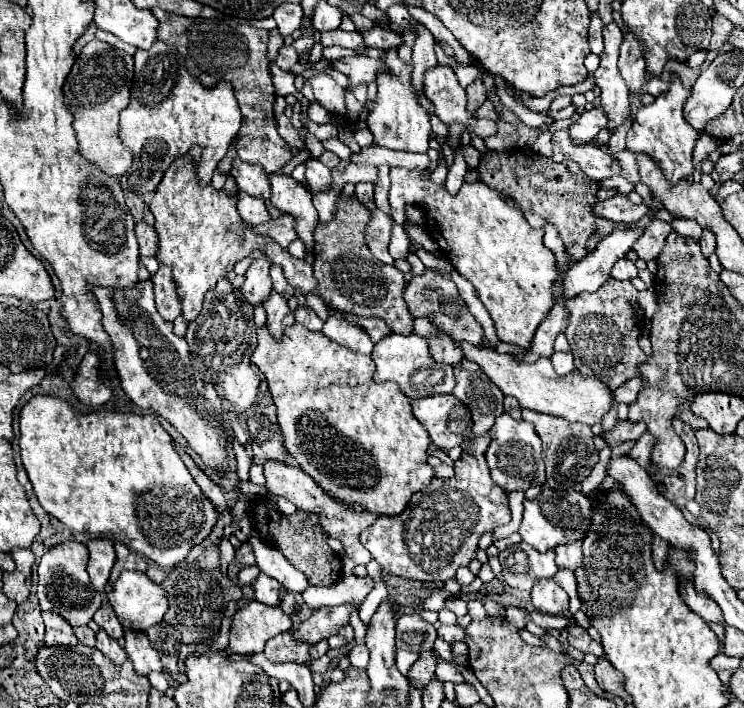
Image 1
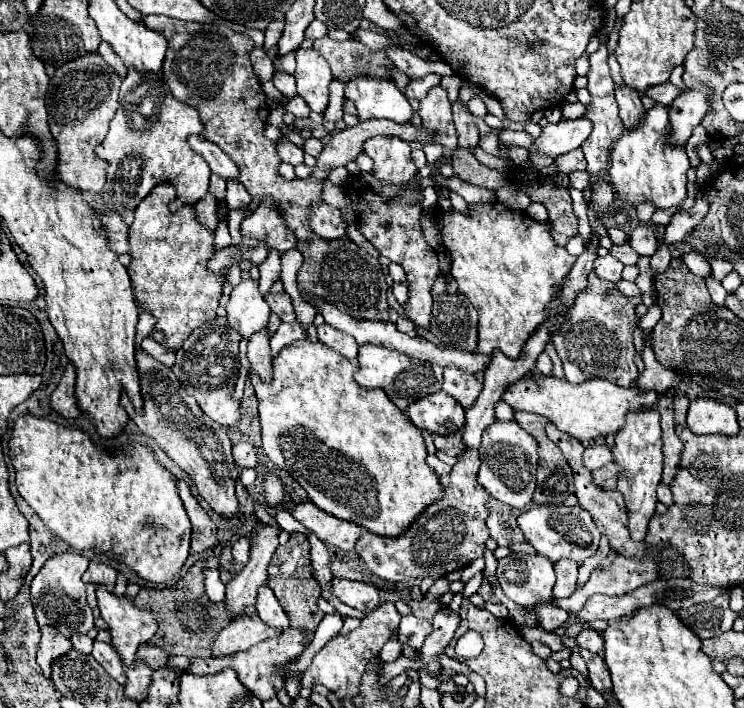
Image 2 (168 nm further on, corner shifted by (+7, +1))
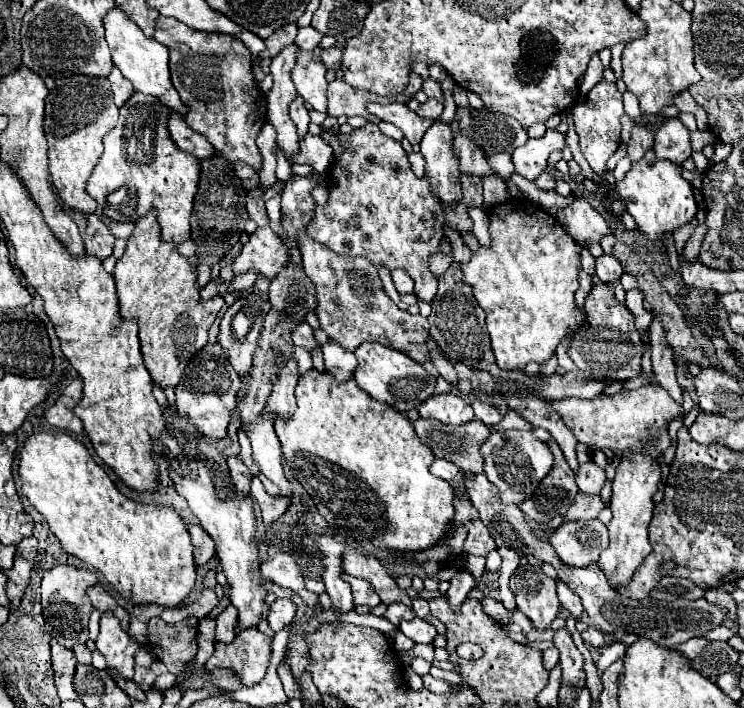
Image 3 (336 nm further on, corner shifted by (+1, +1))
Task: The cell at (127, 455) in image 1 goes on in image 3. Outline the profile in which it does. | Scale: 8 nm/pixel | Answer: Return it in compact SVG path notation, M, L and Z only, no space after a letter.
M61 431L29 435L19 453L19 477L23 483L23 495L49 523L53 535L61 541L61 547L69 555L75 555L101 571L123 597L163 607L177 607L191 593L195 585L193 545L179 513L169 505L143 505L131 497L125 497L107 471L93 461L91 453L79 439Z

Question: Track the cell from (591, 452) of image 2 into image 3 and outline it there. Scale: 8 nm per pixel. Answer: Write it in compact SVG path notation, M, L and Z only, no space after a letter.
M587 461L579 465L579 473L577 473L577 485L583 493L599 493L603 483L605 483L605 471L595 463L595 461Z

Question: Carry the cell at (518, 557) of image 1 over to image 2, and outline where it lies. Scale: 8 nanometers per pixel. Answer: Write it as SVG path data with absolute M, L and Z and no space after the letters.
M513 553L499 559L497 579L503 593L521 607L531 607L537 605L537 601L553 599L551 589L555 585L555 571L543 555Z

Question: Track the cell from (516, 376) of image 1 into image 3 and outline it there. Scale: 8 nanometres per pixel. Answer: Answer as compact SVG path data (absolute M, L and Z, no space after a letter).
M659 385L639 387L615 395L599 393L595 399L561 399L549 401L549 407L561 415L565 425L575 433L579 443L589 445L591 449L613 449L613 451L647 451L653 457L661 457L661 453L669 447L667 421L681 413L681 405L677 405L665 389Z

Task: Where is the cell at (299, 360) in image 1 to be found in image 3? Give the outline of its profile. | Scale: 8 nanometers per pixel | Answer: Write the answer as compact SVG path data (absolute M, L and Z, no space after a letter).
M309 369L299 377L295 389L297 411L291 417L275 419L275 433L283 447L283 459L291 467L293 477L315 501L319 513L337 529L343 539L361 553L375 549L389 551L423 551L441 541L453 519L453 487L431 475L429 467L435 461L429 447L417 437L413 423L397 413L391 405L373 401L353 381L339 383L329 371Z

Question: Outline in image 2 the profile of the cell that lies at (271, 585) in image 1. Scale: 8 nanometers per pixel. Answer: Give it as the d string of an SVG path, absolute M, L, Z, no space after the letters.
M269 587L259 589L257 611L259 611L259 617L263 619L265 625L269 625L269 627L273 627L273 629L279 629L279 631L289 629L289 617L287 617L287 613L283 611L281 603L277 601L275 593L273 593Z

